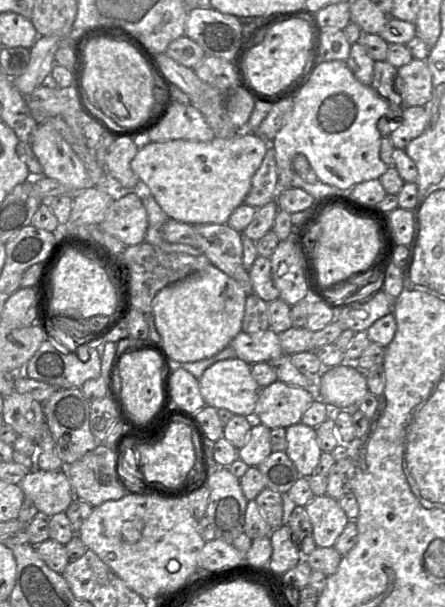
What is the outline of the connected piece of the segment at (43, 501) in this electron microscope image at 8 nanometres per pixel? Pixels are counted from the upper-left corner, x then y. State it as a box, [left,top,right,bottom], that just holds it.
[19,470,74,517]

